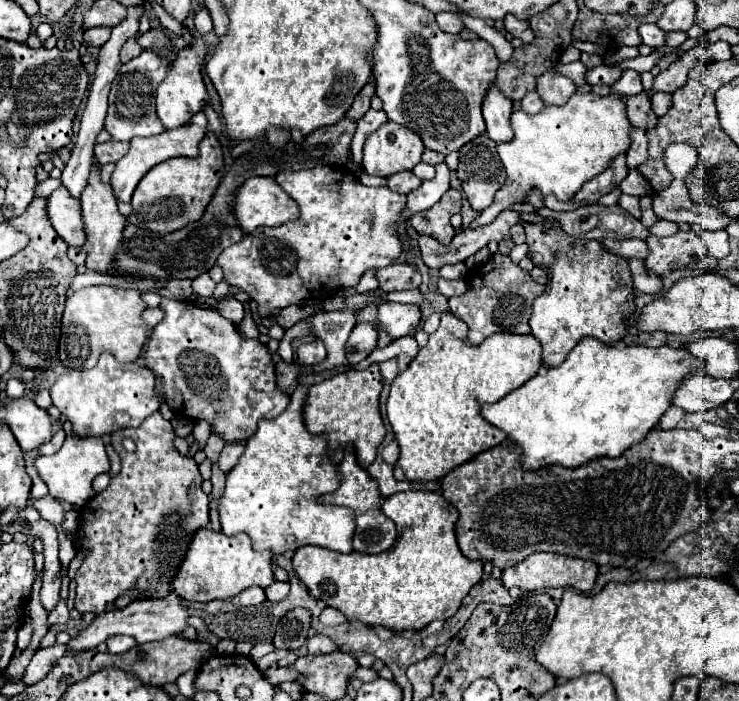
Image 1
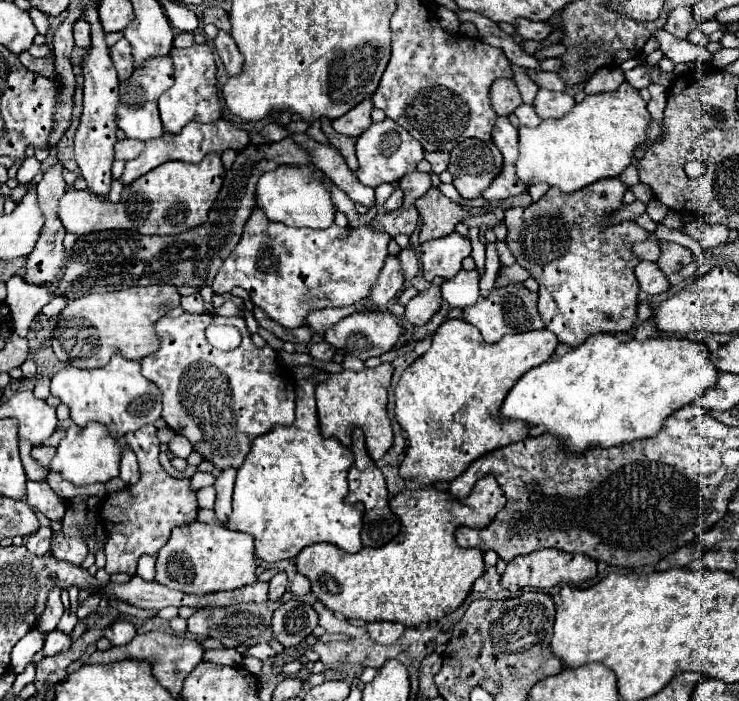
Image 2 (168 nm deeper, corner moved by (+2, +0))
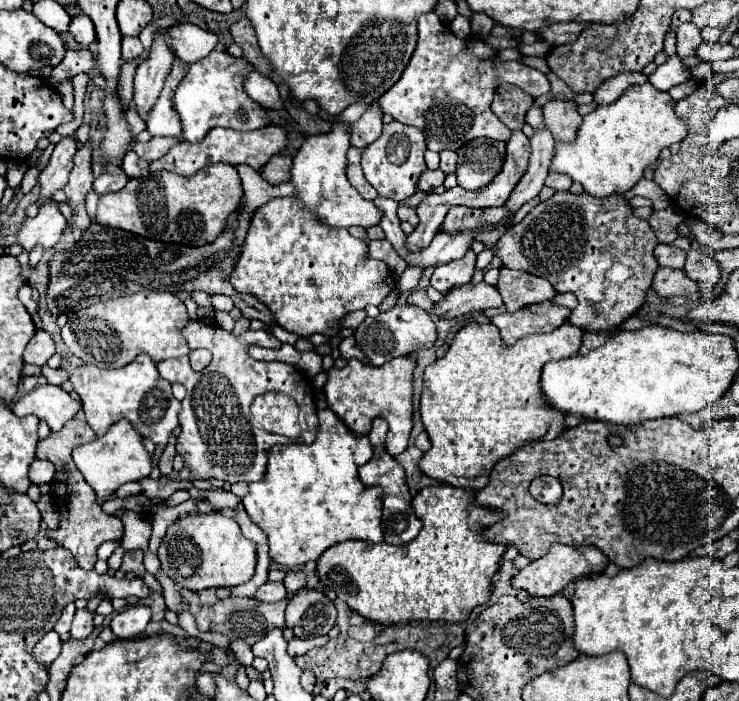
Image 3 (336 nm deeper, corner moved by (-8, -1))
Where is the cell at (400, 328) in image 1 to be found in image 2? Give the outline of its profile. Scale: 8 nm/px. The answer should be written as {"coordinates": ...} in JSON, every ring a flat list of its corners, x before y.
{"coordinates":[[435,278,431,282,431,288,419,292,407,306,405,306,405,318,411,324,423,326,431,320,431,316,441,308,443,304,443,296,441,296,441,286,443,286,443,278]]}

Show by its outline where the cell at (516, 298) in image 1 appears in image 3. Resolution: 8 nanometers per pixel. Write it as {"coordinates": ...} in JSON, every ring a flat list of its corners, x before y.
{"coordinates":[[533,303,525,305,519,311,495,315,489,321,499,329,501,339,505,345,513,345,527,333,549,333,563,325,569,317,571,309,559,307,555,303]]}

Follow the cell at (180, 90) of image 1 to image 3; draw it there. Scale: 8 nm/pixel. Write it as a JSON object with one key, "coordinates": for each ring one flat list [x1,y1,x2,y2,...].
{"coordinates":[[211,51,207,57,195,61,189,73,183,77,175,91,175,111,179,113,183,125,183,139,189,143,199,143,213,127,231,129,259,129,269,125,267,111,253,103,253,99,243,91,243,67,245,59,235,59,225,51]]}

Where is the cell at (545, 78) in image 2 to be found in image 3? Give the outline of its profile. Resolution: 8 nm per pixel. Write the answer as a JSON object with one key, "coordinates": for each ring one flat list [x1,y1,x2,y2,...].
{"coordinates":[[433,11,417,17,417,29,417,47,401,79,379,99,379,105,381,111,389,113,395,121,419,127,431,151,457,151,463,143,477,137,507,141,511,137,509,127,505,127,491,111,493,93,501,83,523,87,523,91,534,99,551,89,547,75,523,65,521,61,499,61,497,49,487,41,455,37]]}

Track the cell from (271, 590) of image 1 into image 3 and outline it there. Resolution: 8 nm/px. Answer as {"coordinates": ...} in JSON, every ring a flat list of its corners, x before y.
{"coordinates":[[291,569,291,571,287,571,287,577,285,577,283,585,287,587,287,593,293,595,295,591,299,591,299,587,305,587,305,579,307,579,307,577,305,577,303,571]]}

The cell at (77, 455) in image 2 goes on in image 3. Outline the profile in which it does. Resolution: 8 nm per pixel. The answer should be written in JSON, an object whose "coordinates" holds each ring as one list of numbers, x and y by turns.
{"coordinates":[[121,419,113,423,113,427,103,435,89,443,83,443,73,449,73,461,85,481,93,487,99,501,111,497,121,485,129,481,139,481,141,477,151,473,151,453,145,451,141,443,141,435,127,423,127,419]]}

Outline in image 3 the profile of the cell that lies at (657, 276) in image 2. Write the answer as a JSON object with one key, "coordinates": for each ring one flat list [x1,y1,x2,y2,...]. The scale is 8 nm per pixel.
{"coordinates":[[659,267,653,277,653,291,659,299,669,299,675,295,691,295,697,291,697,283,687,279,687,275,679,269,663,269]]}

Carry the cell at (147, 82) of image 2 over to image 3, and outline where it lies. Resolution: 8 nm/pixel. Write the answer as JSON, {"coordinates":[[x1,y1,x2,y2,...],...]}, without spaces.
{"coordinates":[[175,59,167,83,165,83,165,87,163,87,157,103,147,113,147,119,145,119,147,131,151,135,181,137,181,123,179,123,179,115,175,115,173,93,175,93,177,85,181,83,181,79,187,75,187,71,189,71,189,65,183,63,181,59]]}

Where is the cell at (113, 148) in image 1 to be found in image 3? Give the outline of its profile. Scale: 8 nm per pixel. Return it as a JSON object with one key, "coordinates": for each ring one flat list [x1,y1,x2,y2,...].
{"coordinates":[[153,137,147,143,135,143,133,151,145,161,155,161,161,155,165,155,177,141,179,141,177,137]]}

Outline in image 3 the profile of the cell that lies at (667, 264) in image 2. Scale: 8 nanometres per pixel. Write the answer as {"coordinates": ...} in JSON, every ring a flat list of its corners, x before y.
{"coordinates":[[687,251,687,259,685,259,685,267,683,271,687,273,689,279,693,281,707,281,711,285,715,285,721,277,719,265,713,261,711,255,701,253,701,251]]}

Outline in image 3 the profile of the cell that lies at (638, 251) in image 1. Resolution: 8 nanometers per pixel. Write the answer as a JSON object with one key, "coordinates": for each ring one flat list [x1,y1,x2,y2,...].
{"coordinates":[[657,245,655,247,655,259,661,267,681,269,685,263,685,251,673,247,673,245]]}

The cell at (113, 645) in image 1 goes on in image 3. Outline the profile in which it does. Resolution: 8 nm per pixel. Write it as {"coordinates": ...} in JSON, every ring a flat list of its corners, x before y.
{"coordinates":[[133,605,121,613,115,615,111,621,111,631,119,639,135,639,145,633,145,627,151,619,151,611,145,605]]}

